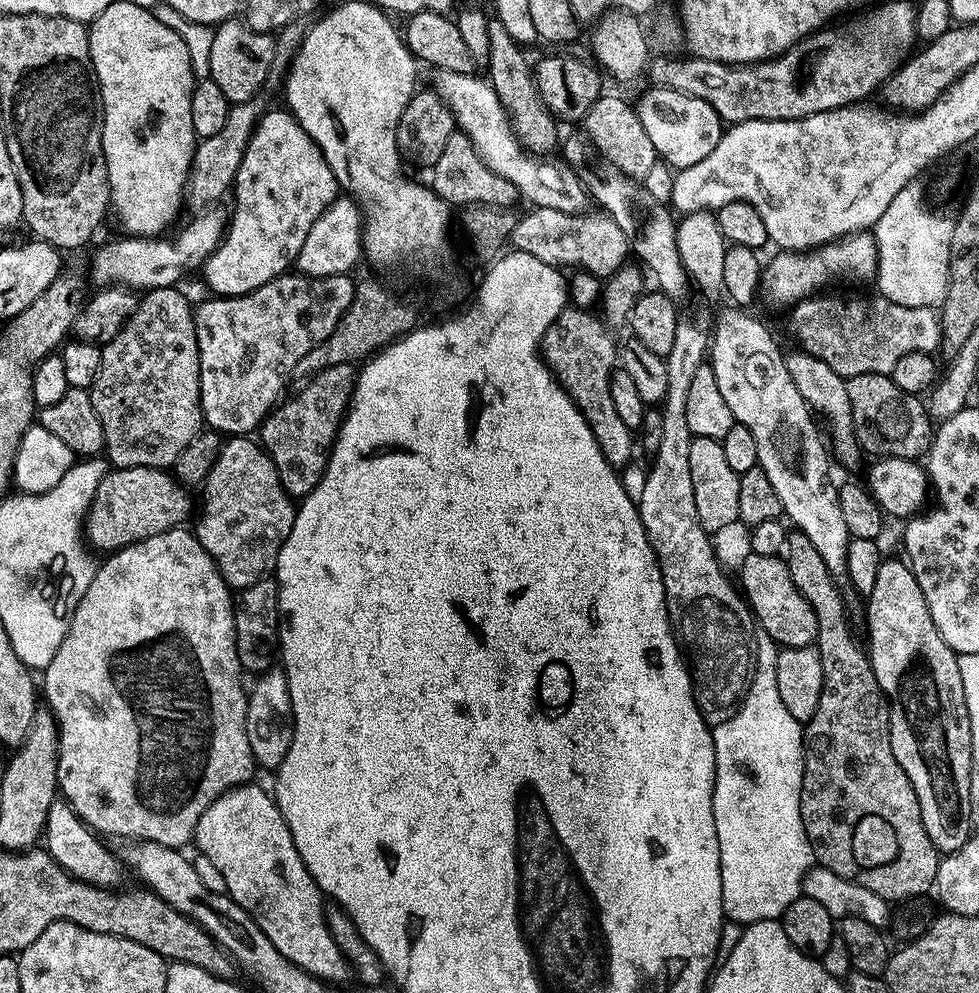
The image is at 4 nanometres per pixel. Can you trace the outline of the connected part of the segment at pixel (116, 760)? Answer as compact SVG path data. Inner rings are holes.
M177 526L136 544L115 549L109 555L112 557L104 565L101 563L97 567L90 586L86 586L86 594L82 594L82 602L78 602L74 610L70 630L66 638L62 638L62 646L58 646L58 654L54 654L54 662L50 662L50 666L42 672L42 696L43 699L44 696L48 699L47 707L56 718L60 738L56 775L59 795L97 834L103 834L105 837L132 836L128 838L135 838L140 842L153 840L162 846L178 849L183 849L184 843L187 840L189 843L195 837L203 812L223 792L229 792L239 784L249 783L253 779L252 771L257 771L258 768L250 750L250 738L246 738L248 698L246 684L244 688L243 682L240 681L242 669L236 649L234 596L216 568L216 563L212 561L202 542L198 542L195 531L188 529L187 532L186 529L187 527Z

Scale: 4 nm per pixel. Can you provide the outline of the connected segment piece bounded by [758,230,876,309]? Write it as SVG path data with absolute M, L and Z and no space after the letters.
M871 231L851 232L848 236L831 240L828 244L821 244L817 248L803 251L780 250L775 253L777 256L772 261L763 265L760 274L758 292L761 297L765 296L776 308L787 309L794 306L800 300L805 299L823 286L827 280L835 276L841 276L844 280L868 280L871 281L876 274L876 237Z

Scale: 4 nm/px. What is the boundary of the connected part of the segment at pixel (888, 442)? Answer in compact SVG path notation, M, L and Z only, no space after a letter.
M883 372L849 376L846 383L856 441L865 453L880 452L876 454L881 457L897 456L907 460L916 460L927 453L934 435L934 424L925 401L919 395L902 390L892 381L891 375Z

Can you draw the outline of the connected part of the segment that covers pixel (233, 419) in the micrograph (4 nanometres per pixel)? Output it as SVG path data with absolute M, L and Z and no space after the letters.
M348 274L292 275L275 276L266 282L266 286L258 286L258 290L248 292L245 296L211 298L195 305L200 355L200 408L204 412L204 424L209 429L232 436L255 433L277 403L276 391L283 386L284 375L287 372L295 373L298 362L332 333L356 293L356 284Z

